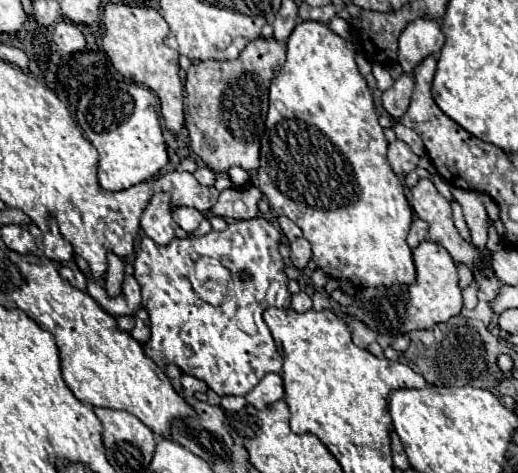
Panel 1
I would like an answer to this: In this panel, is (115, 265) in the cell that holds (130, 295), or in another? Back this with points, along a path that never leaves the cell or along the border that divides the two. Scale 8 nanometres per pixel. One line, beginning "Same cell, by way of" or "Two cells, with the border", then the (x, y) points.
Two cells, with the border (102, 284), (105, 288), (105, 291), (107, 291), (107, 295), (109, 295), (109, 297), (116, 297), (121, 292), (124, 276), (126, 275)

